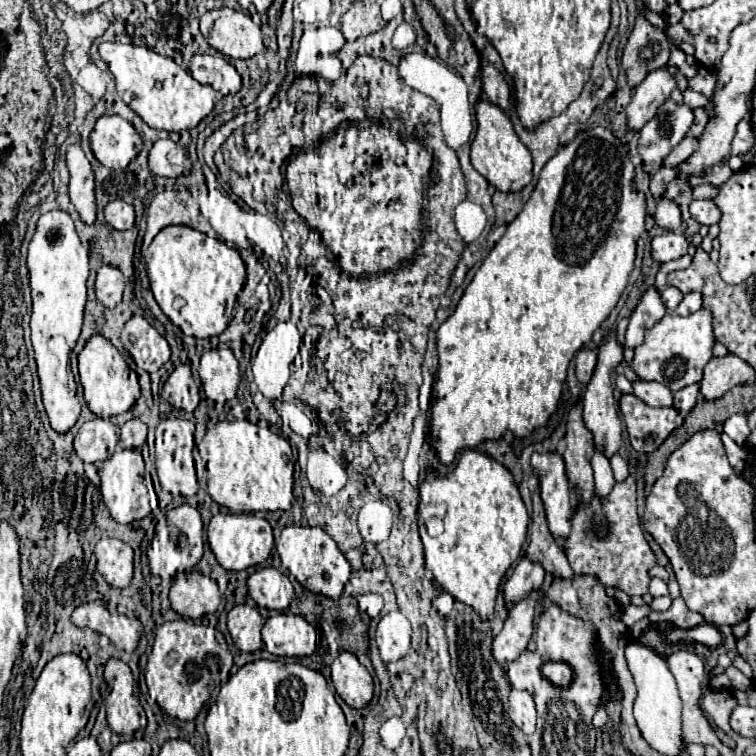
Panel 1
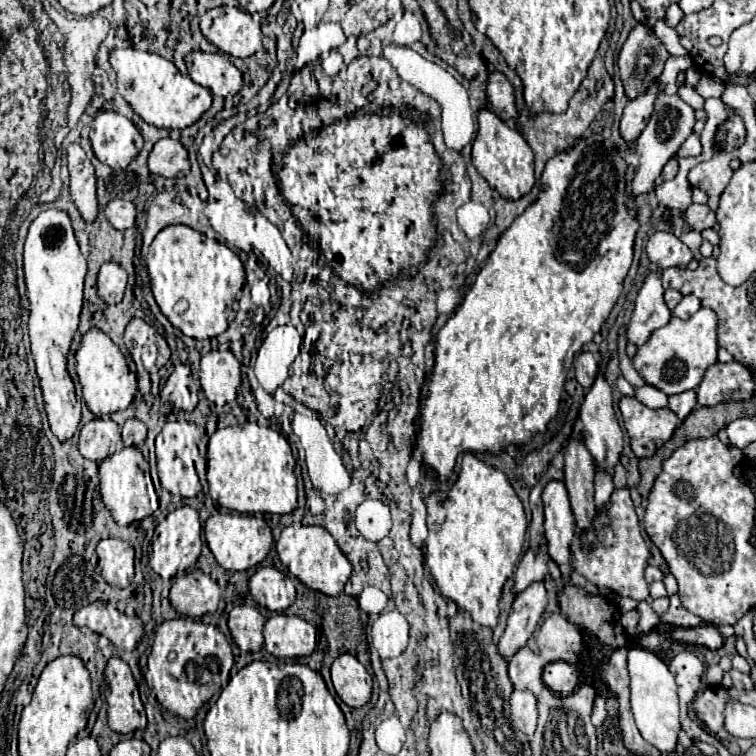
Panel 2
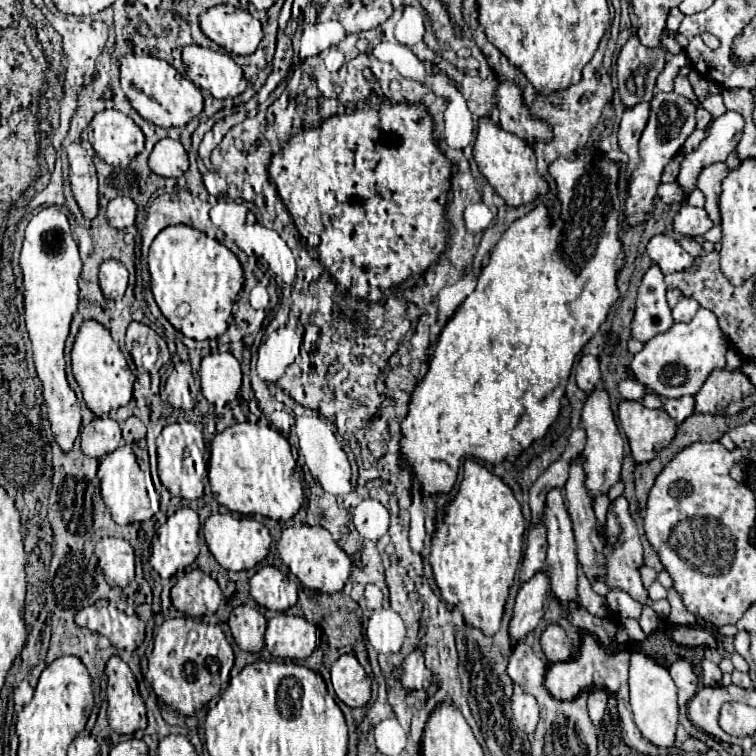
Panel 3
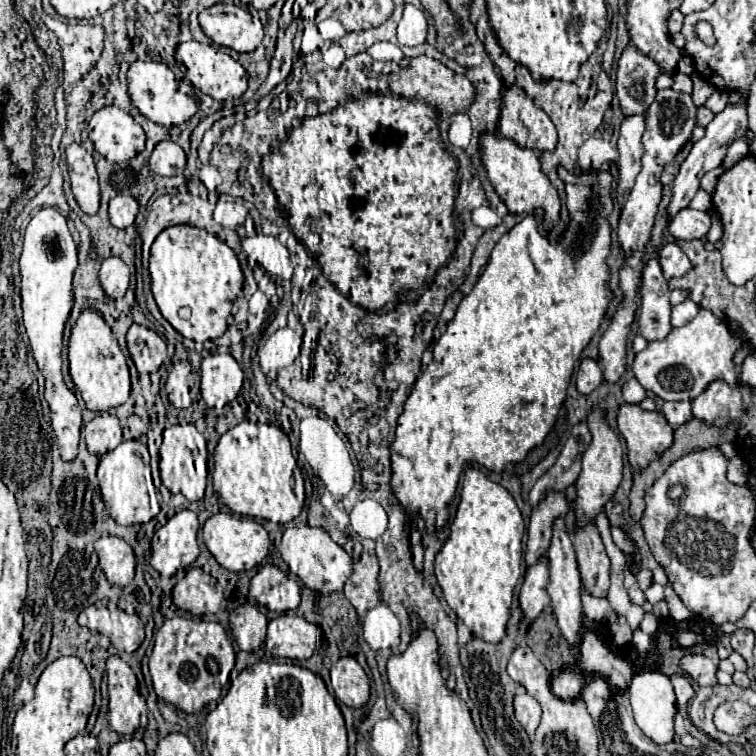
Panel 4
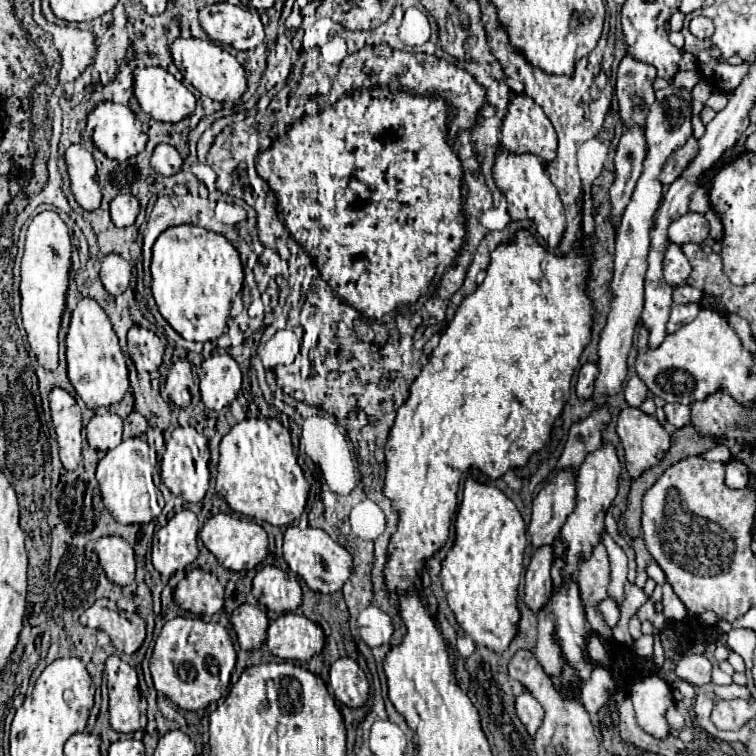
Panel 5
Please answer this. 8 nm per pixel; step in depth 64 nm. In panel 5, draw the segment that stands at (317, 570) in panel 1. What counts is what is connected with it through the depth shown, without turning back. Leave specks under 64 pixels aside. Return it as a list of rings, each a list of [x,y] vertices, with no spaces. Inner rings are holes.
[[[288,526],[284,532],[284,560],[288,562],[290,570],[296,572],[310,590],[332,594],[342,588],[342,584],[352,574],[352,556],[346,548],[342,548],[336,540],[332,540],[320,528],[298,528]]]

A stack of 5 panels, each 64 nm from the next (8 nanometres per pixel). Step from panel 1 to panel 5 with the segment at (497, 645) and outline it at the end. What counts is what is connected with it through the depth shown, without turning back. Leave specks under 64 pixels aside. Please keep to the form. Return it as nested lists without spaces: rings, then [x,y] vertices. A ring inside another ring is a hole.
[[[540,546],[526,570],[526,588],[524,588],[524,600],[526,604],[538,612],[540,606],[546,604],[548,596],[552,594],[552,576],[550,568],[554,564],[554,546]]]

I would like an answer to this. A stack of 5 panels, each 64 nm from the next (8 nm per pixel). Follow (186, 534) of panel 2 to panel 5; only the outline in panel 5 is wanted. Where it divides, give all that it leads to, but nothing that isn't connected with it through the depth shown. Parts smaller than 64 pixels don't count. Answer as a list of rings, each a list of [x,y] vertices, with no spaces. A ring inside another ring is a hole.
[[[182,510],[155,533],[151,545],[152,564],[162,578],[170,578],[196,560],[198,528],[200,524],[194,512]]]

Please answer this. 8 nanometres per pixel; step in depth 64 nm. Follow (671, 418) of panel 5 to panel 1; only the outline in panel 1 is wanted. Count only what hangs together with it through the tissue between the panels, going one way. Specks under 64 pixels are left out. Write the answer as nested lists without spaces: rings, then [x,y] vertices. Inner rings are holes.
[[[692,384],[688,388],[682,388],[680,392],[674,392],[674,408],[680,412],[680,414],[688,414],[698,402],[698,386]]]

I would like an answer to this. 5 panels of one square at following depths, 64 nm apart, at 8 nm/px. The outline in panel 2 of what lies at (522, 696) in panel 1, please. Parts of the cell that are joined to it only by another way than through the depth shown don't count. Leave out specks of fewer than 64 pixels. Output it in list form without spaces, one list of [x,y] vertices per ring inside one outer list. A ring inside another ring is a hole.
[[[514,690],[510,696],[510,708],[512,708],[512,722],[518,730],[524,734],[532,736],[536,730],[536,720],[538,720],[538,708],[536,708],[536,698],[532,692],[522,692]]]

